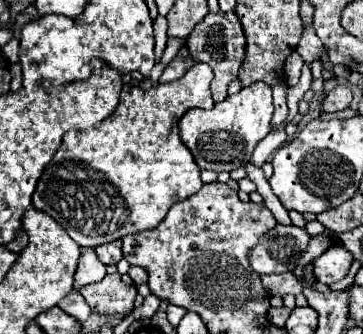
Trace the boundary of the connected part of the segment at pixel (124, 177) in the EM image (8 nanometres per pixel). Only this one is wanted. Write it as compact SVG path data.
M195 63L185 71L181 79L175 79L171 83L159 83L149 91L143 91L139 87L123 87L119 103L125 105L125 115L121 111L121 115L113 117L113 123L109 121L109 127L91 127L87 131L71 129L63 135L59 151L53 155L43 175L39 177L33 193L33 207L53 217L81 247L97 247L101 243L117 241L129 233L157 227L157 223L163 221L163 217L175 203L195 195L203 185L199 179L199 167L191 151L177 135L177 123L189 109L213 107L209 91L211 79L211 67L205 63Z

